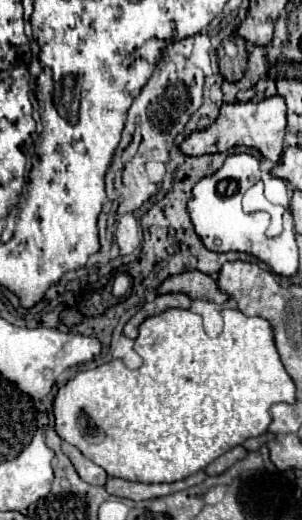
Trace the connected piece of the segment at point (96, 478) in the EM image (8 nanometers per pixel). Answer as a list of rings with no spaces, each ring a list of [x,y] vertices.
[[[62,443],[62,451],[64,451],[64,453],[68,455],[68,459],[74,463],[74,469],[78,471],[78,475],[80,475],[82,481],[86,481],[86,483],[90,483],[90,485],[104,485],[104,483],[106,483],[106,479],[108,479],[106,471],[104,471],[102,467],[94,465],[88,457],[84,457],[74,445]]]

